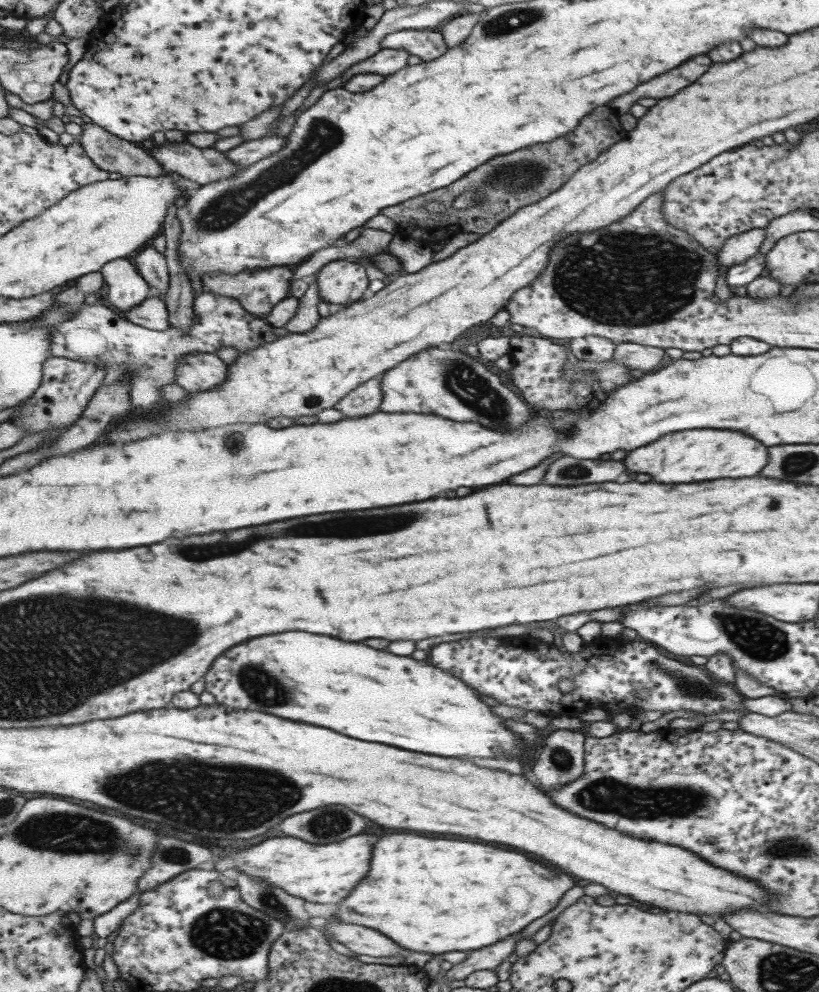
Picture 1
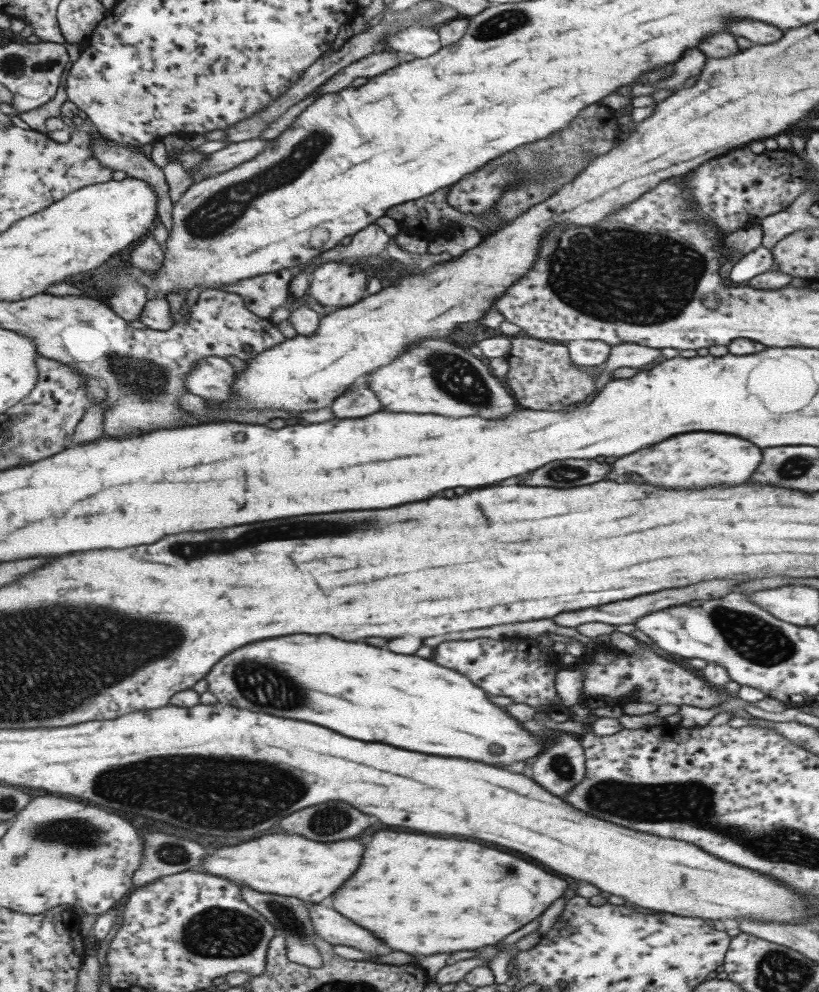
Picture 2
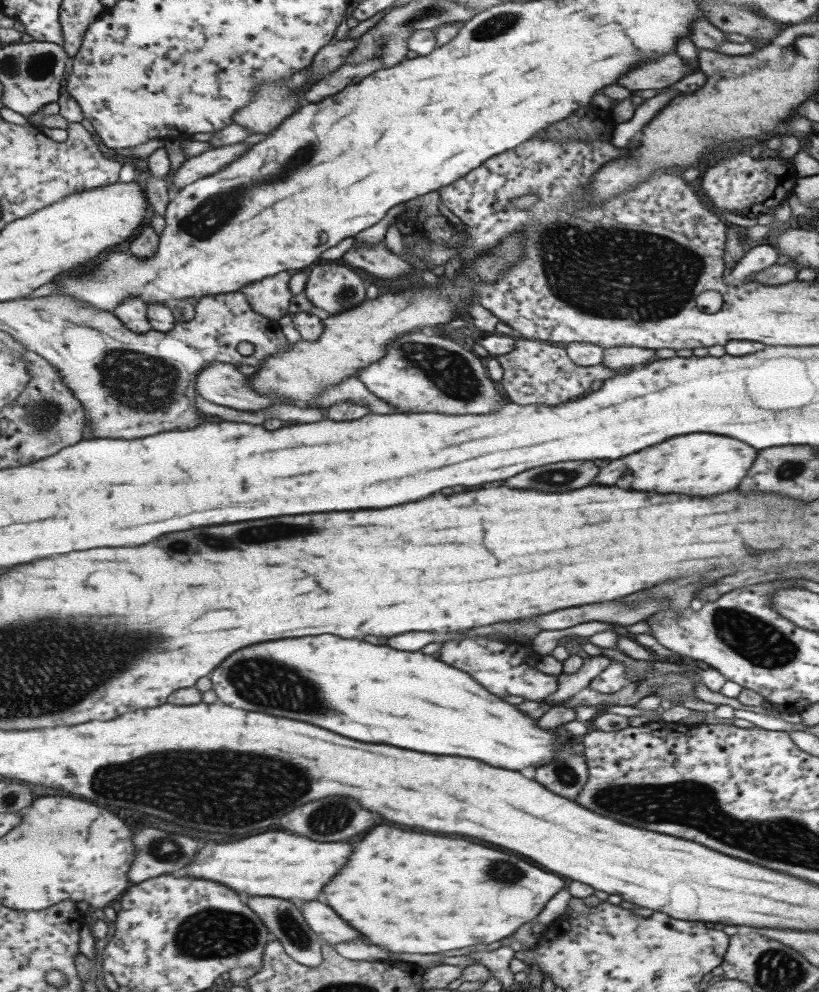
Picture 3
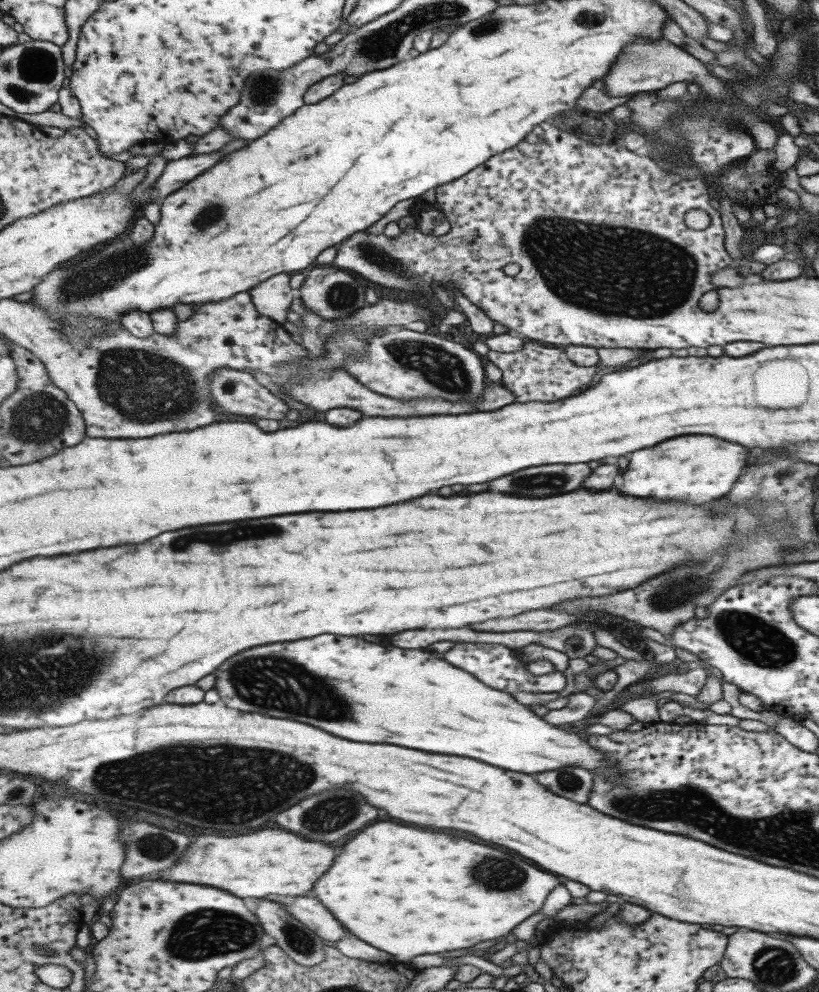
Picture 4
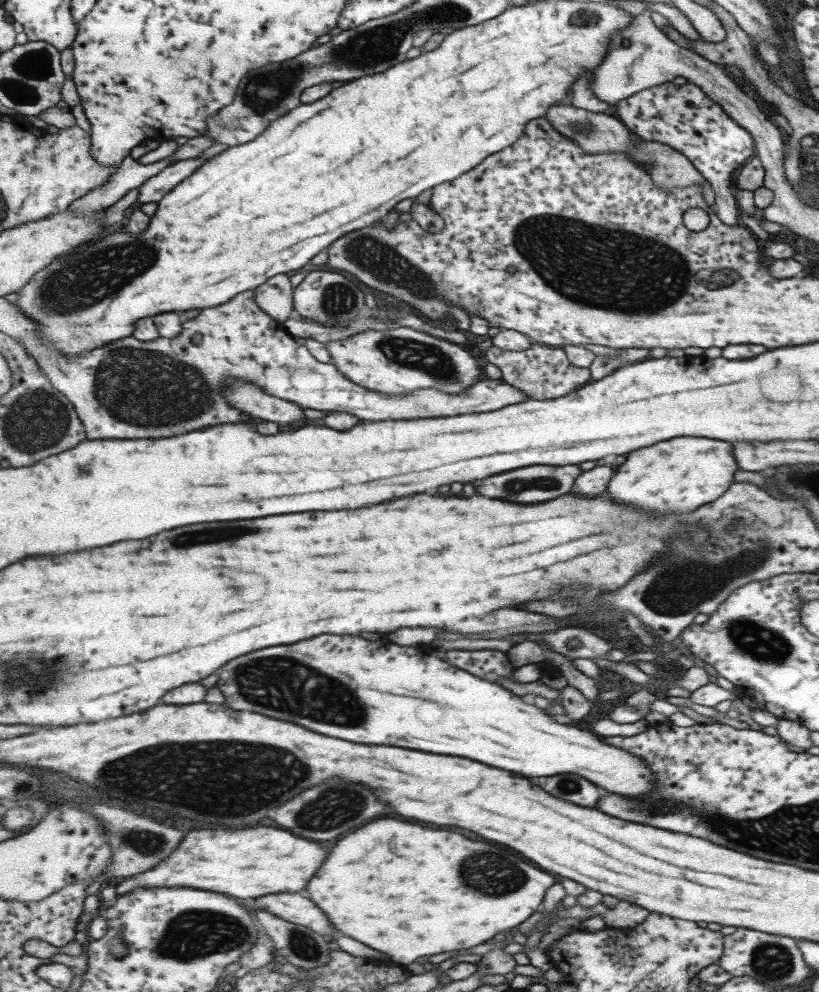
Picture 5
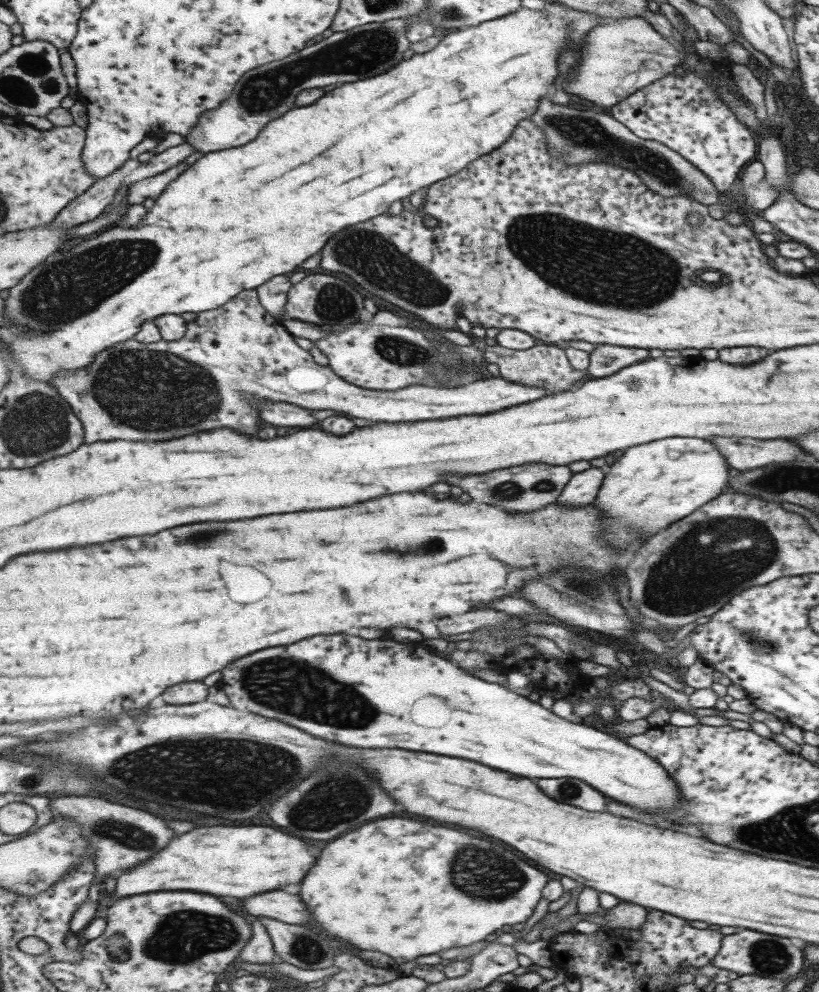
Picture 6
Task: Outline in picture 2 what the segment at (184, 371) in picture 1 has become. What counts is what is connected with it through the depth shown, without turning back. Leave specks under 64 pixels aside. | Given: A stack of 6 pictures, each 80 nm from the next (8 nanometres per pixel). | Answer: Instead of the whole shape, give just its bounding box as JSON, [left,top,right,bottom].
[186,357,237,402]

